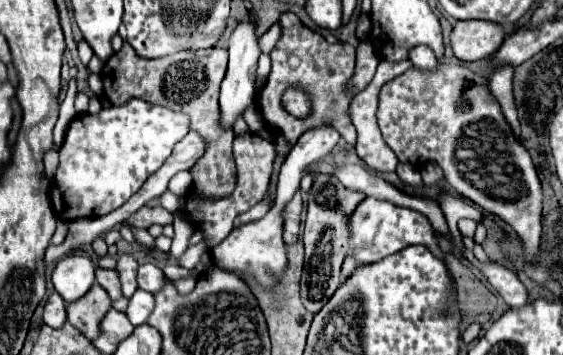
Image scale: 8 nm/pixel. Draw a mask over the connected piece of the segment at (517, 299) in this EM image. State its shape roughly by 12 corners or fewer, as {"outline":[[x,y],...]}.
{"outline":[[472,250],[464,258],[484,274],[508,306],[524,306],[528,292],[508,268],[480,262]]}

